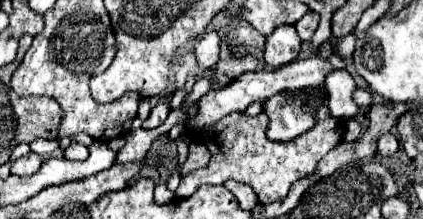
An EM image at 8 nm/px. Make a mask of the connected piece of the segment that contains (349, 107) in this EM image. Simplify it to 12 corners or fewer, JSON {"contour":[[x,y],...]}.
{"contour":[[346,70],[326,76],[328,108],[338,120],[352,120],[354,78]]}

